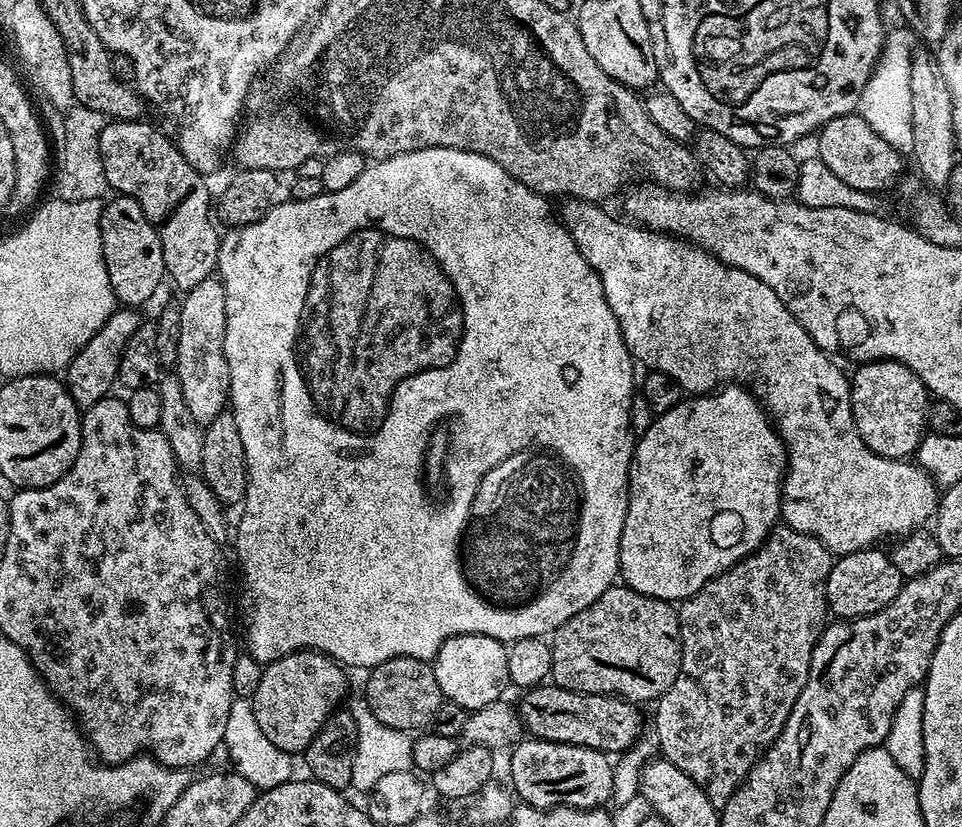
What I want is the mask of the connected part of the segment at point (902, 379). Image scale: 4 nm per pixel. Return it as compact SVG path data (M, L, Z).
M874 360L851 373L852 413L858 434L866 447L891 460L903 460L915 453L926 435L930 393L924 383L896 360Z

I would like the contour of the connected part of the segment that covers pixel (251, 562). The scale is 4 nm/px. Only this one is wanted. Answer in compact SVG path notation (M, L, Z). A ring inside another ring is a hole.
M423 148L406 154L391 156L389 160L377 160L369 163L365 167L364 173L354 182L350 182L350 186L346 186L346 190L324 191L318 198L310 198L309 200L289 199L287 203L277 203L260 220L244 226L239 233L241 236L237 238L236 244L231 244L228 238L220 241L218 278L224 284L224 293L226 294L224 353L226 354L226 362L230 366L230 411L238 422L238 434L242 434L242 450L246 454L246 466L248 467L248 485L242 501L244 513L240 516L240 525L237 528L235 525L234 540L236 536L236 556L240 559L241 570L244 571L244 612L248 615L249 654L257 660L257 665L263 666L271 664L273 660L288 656L291 652L315 650L324 653L325 656L332 657L333 660L349 669L371 670L377 668L382 662L399 656L431 661L451 636L478 634L479 636L489 636L501 642L511 642L518 638L547 637L549 634L555 633L556 629L561 628L567 620L574 618L574 614L586 610L586 606L593 604L607 588L613 587L617 583L620 571L620 539L628 509L628 475L632 469L632 453L634 451L634 440L629 429L631 400L634 395L634 388L632 388L634 361L631 354L628 353L624 335L618 326L618 318L614 318L614 310L610 310L610 306L606 302L606 294L602 290L602 282L598 278L598 274L592 269L590 262L586 262L586 258L578 250L574 238L570 238L570 234L554 215L554 208L548 205L551 203L545 197L539 196L537 192L526 186L522 186L522 182L518 182L513 176L506 174L506 170L502 170L502 166L498 166L498 162L490 162L490 158L486 158L482 154L463 152L457 148ZM443 420L452 420L452 425L448 428L448 449L445 450L444 456L448 460L464 460L464 469L461 472L456 468L445 470L444 480L448 485L445 486L440 501L435 504L431 494L424 489L424 451L428 448L428 439L431 438L432 431ZM536 443L552 444L552 448L560 448L560 452L564 452L564 456L568 456L568 460L572 460L572 464L576 464L580 476L584 476L584 492L588 492L588 504L584 504L584 528L580 528L580 544L576 547L576 557L572 560L572 568L568 568L568 572L564 572L564 580L560 580L560 584L556 584L556 588L552 588L552 592L537 596L529 604L497 606L488 603L483 598L472 600L474 589L464 579L462 567L462 537L464 528L468 525L468 515L476 488L480 485L480 479L490 470L494 470L494 466L501 464L506 457L518 453L519 448L534 446Z

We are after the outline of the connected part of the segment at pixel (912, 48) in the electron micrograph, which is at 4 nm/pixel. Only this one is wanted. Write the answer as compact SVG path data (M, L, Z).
M891 27L885 33L883 49L876 60L875 70L859 96L856 112L864 121L870 123L871 129L880 138L884 138L888 145L894 146L902 154L908 154L913 146L913 127L910 123L910 66L918 46L918 37L911 28L899 27Z

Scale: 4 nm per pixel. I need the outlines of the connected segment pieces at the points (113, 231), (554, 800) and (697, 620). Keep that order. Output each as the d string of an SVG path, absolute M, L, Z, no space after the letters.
M119 194L111 198L113 200L98 212L106 274L110 278L112 293L121 305L144 306L158 284L166 280L160 234L134 198Z
M525 738L511 749L510 756L511 787L529 808L599 808L607 805L612 796L612 764L608 761L611 759L593 748Z
M787 526L772 529L768 539L758 551L739 560L733 568L727 568L718 574L702 590L698 590L679 605L680 618L680 672L668 691L655 701L656 708L656 740L660 743L663 759L669 760L678 770L682 770L699 788L712 799L712 803L723 806L735 792L740 789L750 770L760 761L761 756L780 736L780 731L790 718L790 710L794 710L794 702L798 702L798 694L802 694L802 686L806 686L806 678L812 661L812 651L820 640L820 634L829 619L828 599L826 598L826 582L834 563L833 553L818 538L802 534Z

